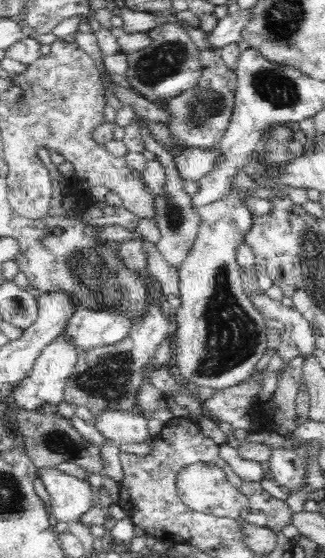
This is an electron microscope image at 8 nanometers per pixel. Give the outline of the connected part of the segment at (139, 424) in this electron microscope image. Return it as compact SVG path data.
M105 411L94 417L94 425L107 439L120 445L147 443L153 448L153 439L147 428L147 419L128 411Z

